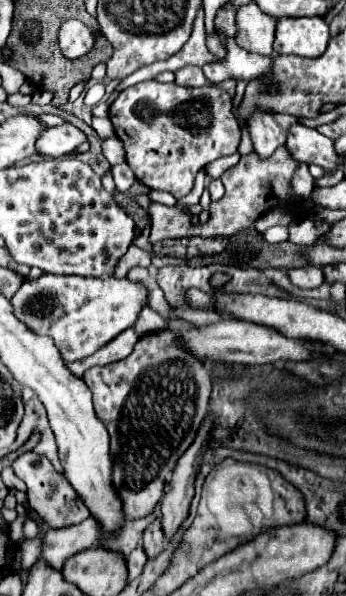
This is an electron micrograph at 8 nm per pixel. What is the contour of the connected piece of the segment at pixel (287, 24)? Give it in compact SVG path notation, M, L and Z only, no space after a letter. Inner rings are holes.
M280 18L276 26L274 52L318 58L324 54L330 30L324 18Z

